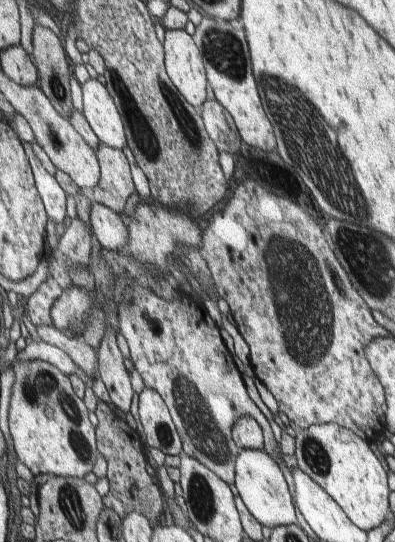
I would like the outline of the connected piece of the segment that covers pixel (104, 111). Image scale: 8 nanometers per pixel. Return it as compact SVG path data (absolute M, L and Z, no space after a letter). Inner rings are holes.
M89 79L81 88L83 113L100 141L120 150L129 148L124 117L107 87L97 79Z

